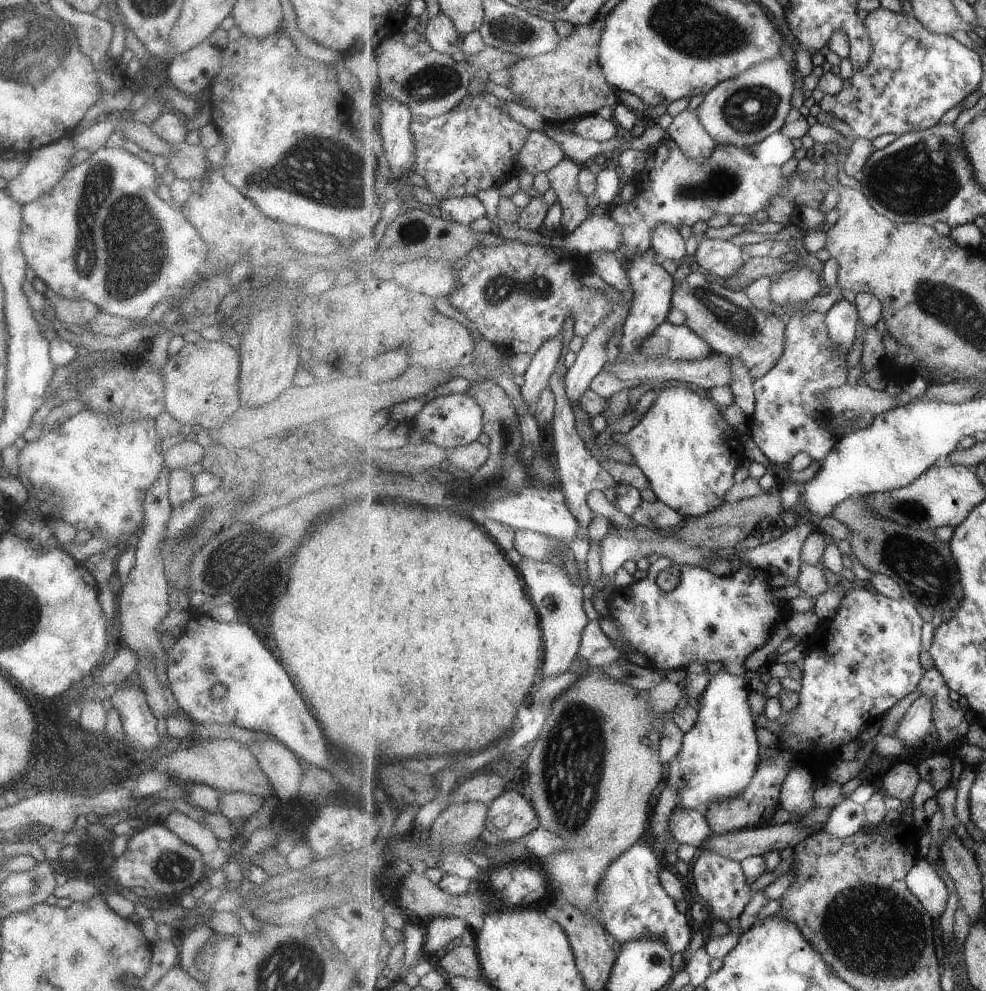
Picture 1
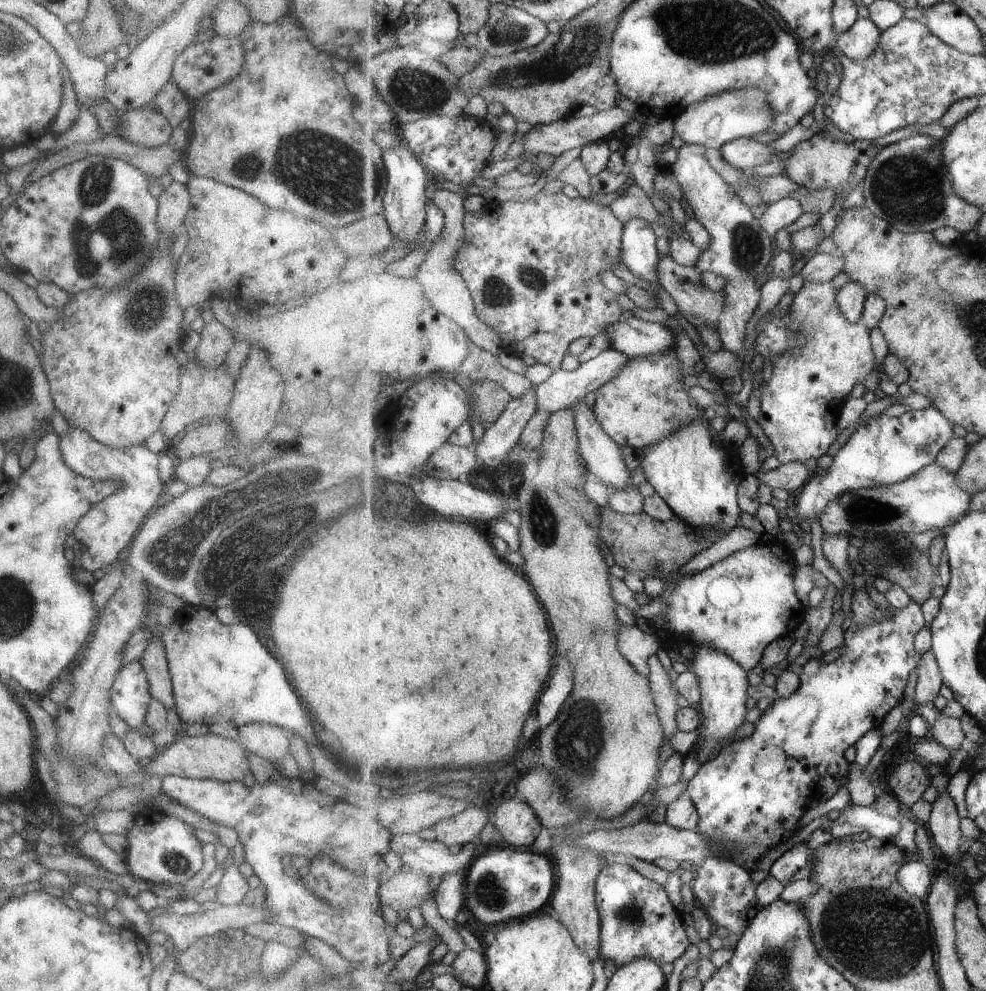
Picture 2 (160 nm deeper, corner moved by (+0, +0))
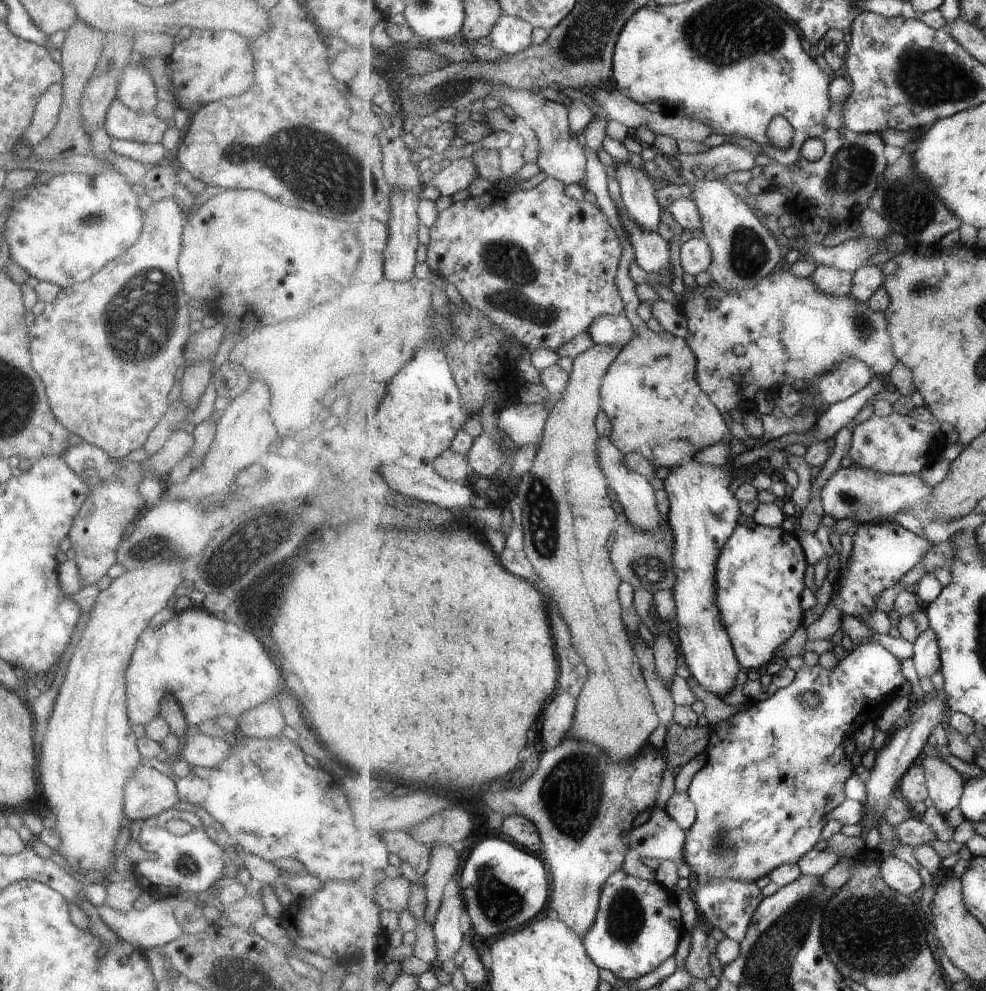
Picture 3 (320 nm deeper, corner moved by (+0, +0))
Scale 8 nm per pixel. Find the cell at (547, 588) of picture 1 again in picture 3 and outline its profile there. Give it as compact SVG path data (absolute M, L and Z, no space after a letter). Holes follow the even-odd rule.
M559 690L545 705L543 728L541 728L545 750L558 747L567 738L575 722L577 702L578 699L572 694Z

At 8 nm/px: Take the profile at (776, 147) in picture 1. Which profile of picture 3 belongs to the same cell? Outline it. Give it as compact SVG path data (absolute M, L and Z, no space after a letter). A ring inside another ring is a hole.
M728 142L700 153L680 153L677 159L685 170L701 170L707 177L717 178L725 178L734 172L749 171L755 166L755 154Z

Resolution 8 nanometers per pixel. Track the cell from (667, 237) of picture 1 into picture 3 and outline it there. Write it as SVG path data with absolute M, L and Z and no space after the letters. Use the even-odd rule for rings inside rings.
M692 237L680 246L681 266L692 275L707 272L712 265L713 253L709 241Z

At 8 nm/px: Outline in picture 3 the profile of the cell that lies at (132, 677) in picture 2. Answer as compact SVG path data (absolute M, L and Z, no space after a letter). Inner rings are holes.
M197 606L176 612L167 622L145 627L136 640L127 668L124 670L126 684L126 713L131 724L148 723L160 714L160 702L171 697L180 706L185 722L195 726L211 717L229 717L234 720L243 712L266 700L276 702L276 694L283 678L277 678L275 666L269 662L263 646L247 630L229 624L225 618L206 613Z

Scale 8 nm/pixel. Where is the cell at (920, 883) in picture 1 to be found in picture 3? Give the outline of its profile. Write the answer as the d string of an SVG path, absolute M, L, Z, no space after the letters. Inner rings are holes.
M889 857L881 863L884 881L897 892L908 897L918 897L923 886L923 876L919 869L896 857Z

